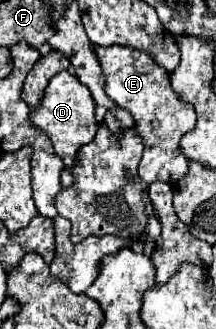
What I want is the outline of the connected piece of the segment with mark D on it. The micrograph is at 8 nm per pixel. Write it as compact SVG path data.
M60 71L50 85L46 87L44 99L40 103L38 109L32 111L30 115L30 123L38 129L44 129L46 135L50 137L54 151L58 157L62 159L72 159L76 161L76 153L82 145L90 143L98 131L98 121L94 117L94 99L88 91L88 87L84 87L74 75L70 75L68 71Z

